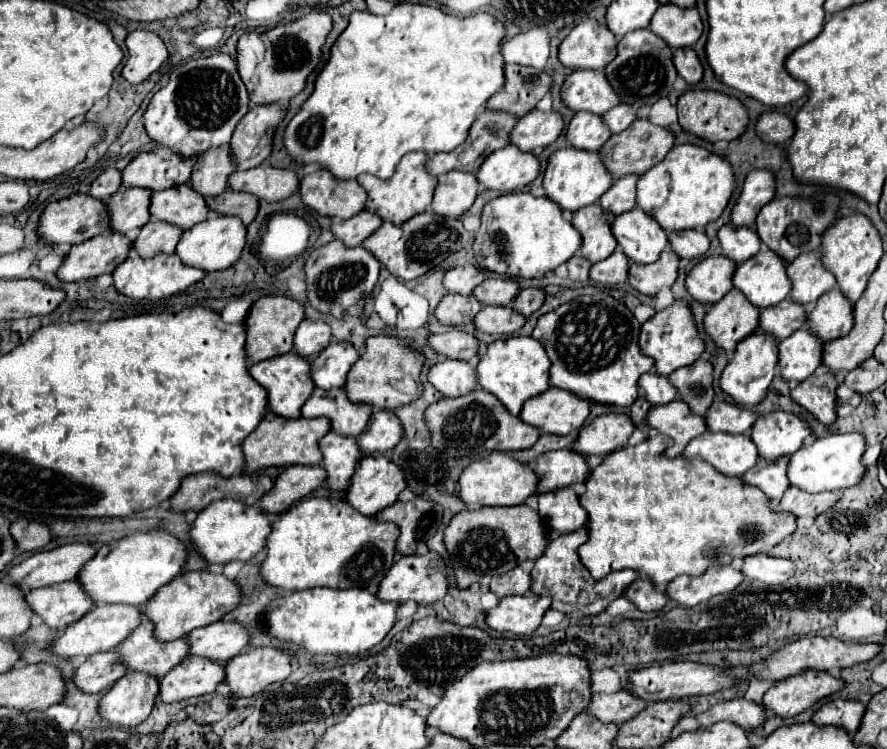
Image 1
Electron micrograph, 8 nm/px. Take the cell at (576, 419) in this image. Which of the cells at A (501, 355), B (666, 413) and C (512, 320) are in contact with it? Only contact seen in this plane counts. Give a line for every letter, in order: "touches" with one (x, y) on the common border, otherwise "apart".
A: touches (532, 397)
B: apart
C: apart

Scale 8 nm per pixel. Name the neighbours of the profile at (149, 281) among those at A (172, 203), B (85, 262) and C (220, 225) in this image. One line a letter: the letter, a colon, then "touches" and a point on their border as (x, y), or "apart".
A: apart
B: touches (122, 262)
C: touches (189, 266)

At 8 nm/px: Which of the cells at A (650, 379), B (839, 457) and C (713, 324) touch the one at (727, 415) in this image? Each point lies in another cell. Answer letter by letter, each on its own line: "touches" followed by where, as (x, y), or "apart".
A: apart
B: apart
C: apart

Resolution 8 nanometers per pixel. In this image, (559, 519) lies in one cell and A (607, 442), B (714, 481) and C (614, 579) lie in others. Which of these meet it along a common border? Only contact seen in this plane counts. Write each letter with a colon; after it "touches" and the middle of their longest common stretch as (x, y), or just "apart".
A: apart
B: touches (584, 508)
C: touches (573, 531)

